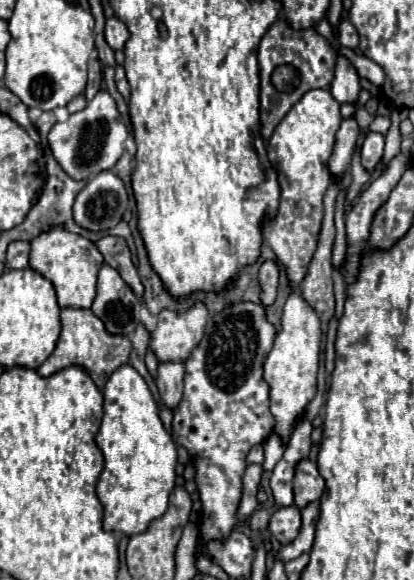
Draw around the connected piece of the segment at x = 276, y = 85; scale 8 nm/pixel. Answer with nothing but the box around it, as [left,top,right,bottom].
[259,18,337,140]

